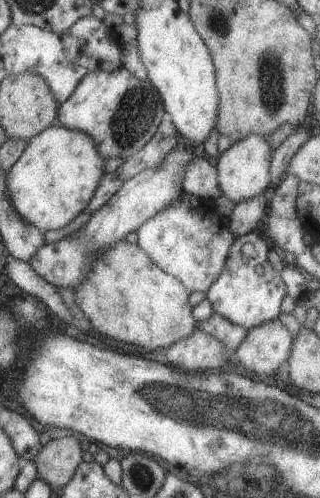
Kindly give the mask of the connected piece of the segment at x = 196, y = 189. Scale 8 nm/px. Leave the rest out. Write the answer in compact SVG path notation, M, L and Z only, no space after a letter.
M200 152L187 168L184 177L183 190L203 199L217 199L223 194L218 182L216 164L208 160L208 156Z

